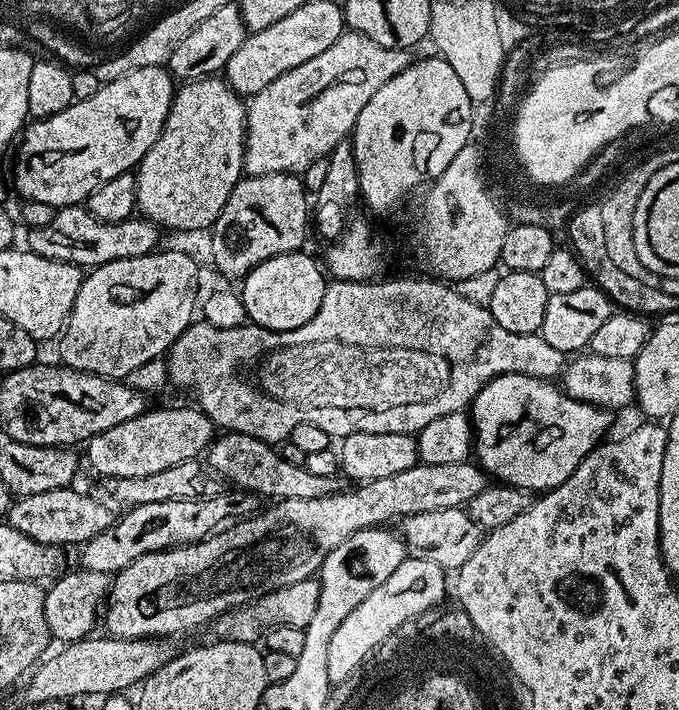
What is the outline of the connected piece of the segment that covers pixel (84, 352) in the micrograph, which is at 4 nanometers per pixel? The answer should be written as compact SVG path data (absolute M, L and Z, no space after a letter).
M157 250L151 252L149 256L139 256L138 258L118 258L114 262L106 262L102 266L91 269L85 275L83 282L78 290L78 298L74 298L74 306L68 315L68 321L64 323L64 330L58 337L58 345L60 344L59 363L65 368L73 368L74 370L82 370L90 374L98 374L99 376L111 376L113 378L126 378L130 374L130 370L142 366L142 362L150 362L151 360L159 360L167 353L168 349L183 332L188 329L189 324L193 323L195 314L198 312L198 296L196 300L196 287L200 284L200 272L196 269L196 264L184 252L163 252Z

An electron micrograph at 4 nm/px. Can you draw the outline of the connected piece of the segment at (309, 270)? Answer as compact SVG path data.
M301 250L278 254L274 258L266 258L266 262L254 266L254 270L246 273L238 291L251 323L266 330L285 332L310 322L310 318L318 314L318 306L322 306L329 281L324 280L326 272L321 261L317 257L316 261L306 253Z

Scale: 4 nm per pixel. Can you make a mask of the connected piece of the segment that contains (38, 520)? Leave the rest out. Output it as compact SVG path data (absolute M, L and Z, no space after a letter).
M76 486L30 494L17 499L9 507L6 522L14 530L26 534L26 538L34 538L34 542L79 546L94 538L94 534L102 534L102 530L109 528L114 519L113 509L95 495L92 496L79 492Z

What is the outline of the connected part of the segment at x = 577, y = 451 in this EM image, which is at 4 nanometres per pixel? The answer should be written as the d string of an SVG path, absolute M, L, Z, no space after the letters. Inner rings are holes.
M517 372L502 374L483 388L470 405L470 419L474 433L474 456L489 477L524 488L533 494L543 494L556 488L605 439L604 431L611 426L612 420L603 408L582 403L573 396L565 394L555 383L539 380L537 376L523 376Z

